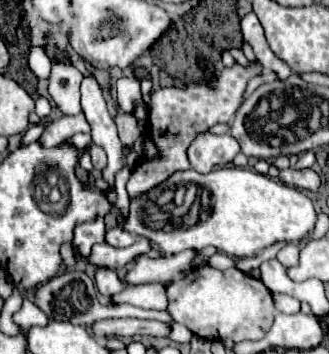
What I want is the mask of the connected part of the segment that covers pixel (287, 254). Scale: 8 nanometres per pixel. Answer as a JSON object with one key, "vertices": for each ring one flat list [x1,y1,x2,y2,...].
{"vertices":[[287,244,277,252,277,260,283,266,297,266,299,264,299,246,297,244]]}

